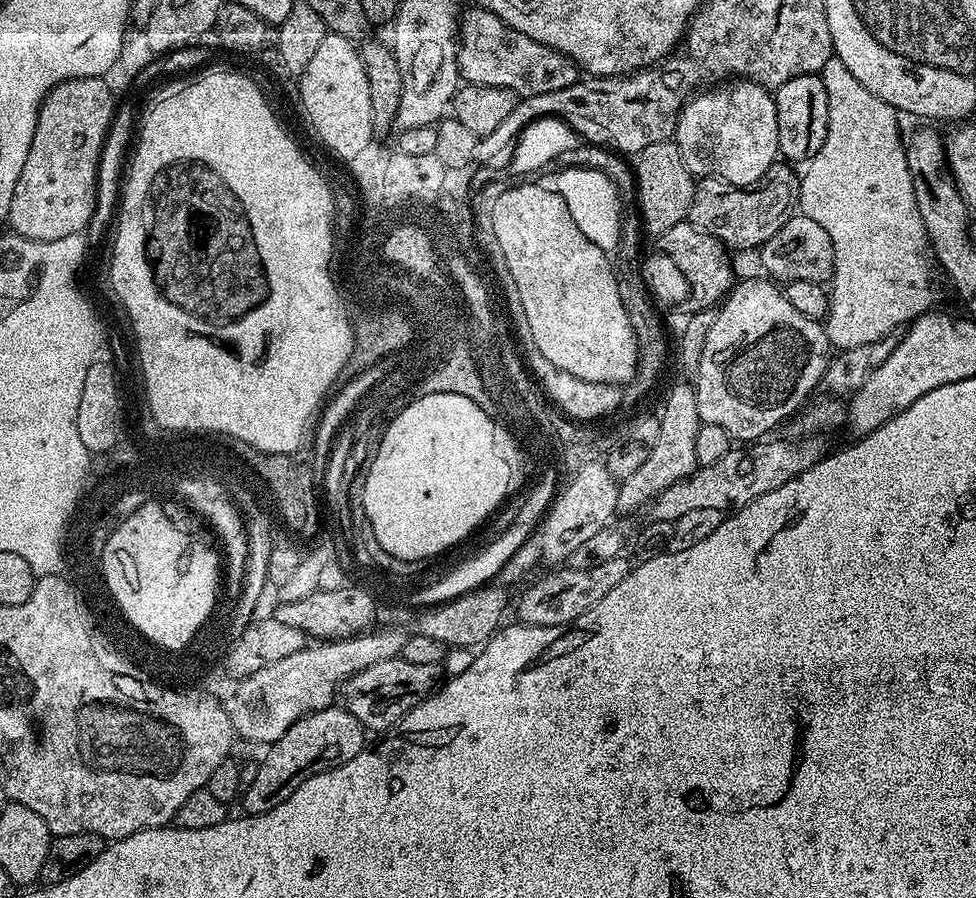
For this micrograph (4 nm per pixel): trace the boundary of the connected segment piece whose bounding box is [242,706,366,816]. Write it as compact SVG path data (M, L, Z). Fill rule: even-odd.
M343 706L323 708L294 722L294 726L290 726L290 730L282 734L282 738L267 745L265 752L268 753L265 754L264 760L259 761L258 778L255 778L250 787L243 789L243 811L247 815L257 816L274 810L274 806L286 802L286 798L290 798L290 794L294 794L294 790L298 790L298 786L306 782L306 778L342 766L350 762L350 758L364 751L364 735L364 725Z

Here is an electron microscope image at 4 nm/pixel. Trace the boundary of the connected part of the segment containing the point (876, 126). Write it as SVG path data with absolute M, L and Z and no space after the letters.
M838 59L828 60L818 75L820 81L826 86L828 95L828 129L826 142L822 142L822 150L818 150L818 154L814 154L814 158L803 165L804 176L802 172L798 180L798 208L806 218L814 218L814 222L818 222L818 226L822 226L826 234L830 234L830 242L834 246L834 270L828 293L828 314L822 323L824 333L828 335L829 345L833 349L843 350L854 346L870 346L870 342L878 342L882 338L893 335L897 331L895 328L903 329L929 311L936 300L936 284L932 281L934 260L930 255L930 241L924 232L922 214L918 214L918 202L914 198L914 182L910 182L910 170L904 153L906 140L903 135L900 137L896 109L882 102L882 98L870 94L870 90L866 90L866 86L862 86L862 82L858 82L858 78L854 78L854 74L850 74L850 70L846 70L846 66L842 66L842 62Z

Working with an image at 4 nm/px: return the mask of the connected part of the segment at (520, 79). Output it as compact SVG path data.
M475 6L469 7L460 18L460 34L458 43L458 66L461 81L478 86L502 86L506 90L516 93L517 97L533 96L534 94L550 94L550 90L566 90L566 86L581 79L581 69L566 54L554 50L550 46L542 46L542 42L534 42L534 38L526 38L522 30L514 30L502 18L492 12Z

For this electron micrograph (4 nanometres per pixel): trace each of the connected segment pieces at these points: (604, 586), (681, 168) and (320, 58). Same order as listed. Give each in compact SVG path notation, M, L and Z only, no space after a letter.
M624 554L615 556L614 558L610 558L610 562L602 562L602 566L594 566L593 568L574 568L571 566L564 566L564 567L561 567L559 570L550 570L548 571L550 573L542 577L541 580L536 581L533 584L532 588L528 589L521 596L520 601L518 601L517 604L515 601L514 612L516 608L517 614L520 615L520 616L517 616L519 623L529 624L530 626L550 626L551 628L553 628L554 626L562 626L564 624L569 624L570 622L574 622L582 614L586 614L586 610L590 610L590 606L594 606L598 602L602 602L602 598L606 598L606 594L610 594L610 590L614 590L614 586L618 586L618 582L622 582L622 578L626 578L629 574L629 571L630 571L630 560L629 560L629 557Z
M672 140L654 142L641 152L635 153L634 175L636 178L636 198L642 228L652 238L658 238L670 230L670 226L678 226L688 219L690 202L694 198L697 181L686 170L686 162L682 162L682 154Z
M331 34L324 36L322 46L318 46L314 58L310 58L310 66L306 66L306 70L298 77L298 89L311 131L319 129L320 137L328 140L329 146L336 148L336 155L340 160L351 156L352 152L358 157L363 157L366 145L374 140L372 134L374 113L370 102L370 82L366 82L366 70L362 66L359 47L341 36Z

